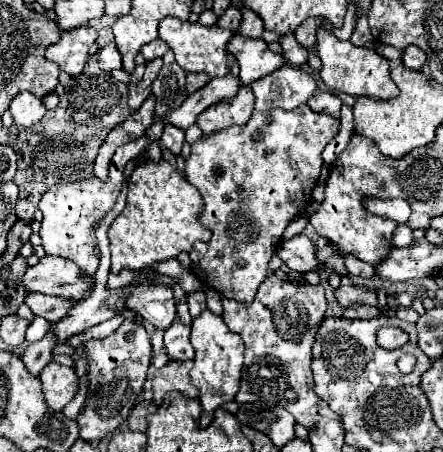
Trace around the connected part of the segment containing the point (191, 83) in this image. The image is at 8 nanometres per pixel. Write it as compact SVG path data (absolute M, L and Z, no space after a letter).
M188 73L188 75L186 75L186 89L188 89L188 93L196 93L196 91L202 89L208 81L210 81L210 77L204 75L204 73Z

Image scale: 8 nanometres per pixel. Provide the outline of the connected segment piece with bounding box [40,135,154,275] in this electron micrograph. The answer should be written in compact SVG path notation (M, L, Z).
M144 135L136 141L130 141L128 145L122 145L112 157L110 175L108 175L108 181L104 181L104 183L98 181L96 177L90 177L90 179L82 179L76 183L68 183L68 185L54 185L48 193L42 195L40 209L44 213L44 219L42 219L42 227L40 227L40 237L42 237L42 245L48 255L58 255L58 257L66 257L66 259L74 261L76 265L80 265L80 269L86 275L96 273L98 263L100 263L100 249L98 249L94 231L100 225L100 221L104 219L104 215L116 203L116 197L120 195L122 173L124 173L126 163L132 159L138 159L142 153L146 153L146 149L152 141L154 139Z

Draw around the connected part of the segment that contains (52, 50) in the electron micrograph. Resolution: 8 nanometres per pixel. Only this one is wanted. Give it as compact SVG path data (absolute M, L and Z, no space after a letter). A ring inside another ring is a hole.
M90 25L62 31L60 41L46 49L46 59L54 61L68 75L80 75L88 59L88 49L96 37L96 29Z

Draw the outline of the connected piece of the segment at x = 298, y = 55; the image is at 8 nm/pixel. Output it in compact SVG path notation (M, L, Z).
M286 33L284 37L280 37L280 45L282 45L282 55L290 65L294 65L294 67L306 65L308 51L296 41L294 33Z

